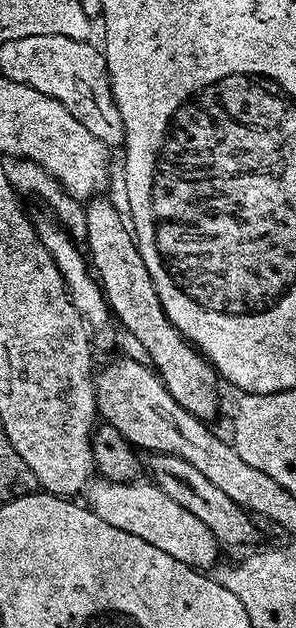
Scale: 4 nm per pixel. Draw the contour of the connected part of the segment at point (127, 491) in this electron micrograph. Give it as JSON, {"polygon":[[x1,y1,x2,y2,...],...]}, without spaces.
{"polygon":[[94,479,85,490,84,501,93,513,104,519,104,523,112,523,112,527,120,527,120,531,128,531,128,535,136,535,136,539,144,539,144,543,152,543,152,547,160,547,160,551,172,555,172,559,180,563,199,571,219,564,220,543,216,535,200,523,192,511,184,511,180,503,164,495,158,485,142,479,128,483]]}

